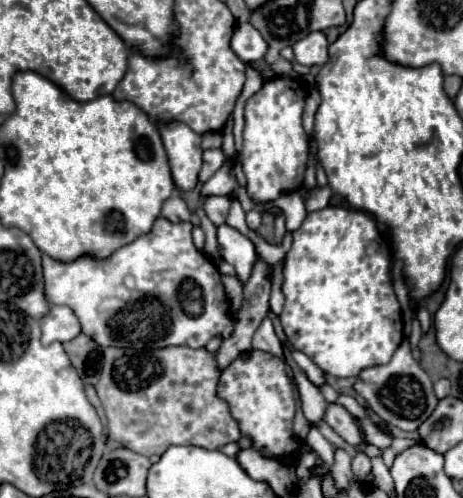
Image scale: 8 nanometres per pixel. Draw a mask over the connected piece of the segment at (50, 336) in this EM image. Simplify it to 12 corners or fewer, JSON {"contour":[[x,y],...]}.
{"contour":[[51,305],[39,319],[41,339],[71,341],[81,333],[69,307]]}

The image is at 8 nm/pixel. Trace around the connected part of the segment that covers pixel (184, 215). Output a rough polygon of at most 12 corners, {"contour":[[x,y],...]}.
{"contour":[[179,195],[163,203],[161,215],[171,223],[189,221],[191,213]]}

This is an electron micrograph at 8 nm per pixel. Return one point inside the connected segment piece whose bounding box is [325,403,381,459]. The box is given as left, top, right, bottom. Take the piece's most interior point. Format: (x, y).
(338, 418)

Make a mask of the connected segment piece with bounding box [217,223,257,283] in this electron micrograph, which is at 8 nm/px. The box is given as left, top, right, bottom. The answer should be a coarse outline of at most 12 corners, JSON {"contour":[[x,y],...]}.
{"contour":[[227,223],[217,227],[221,257],[245,283],[257,261],[253,243]]}

